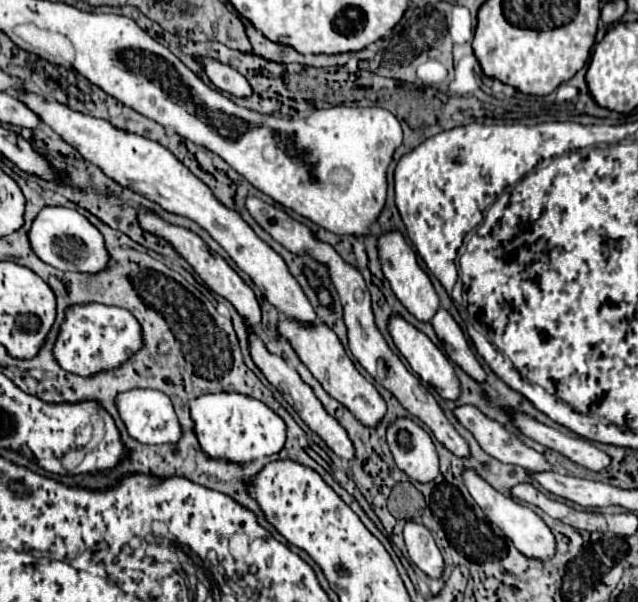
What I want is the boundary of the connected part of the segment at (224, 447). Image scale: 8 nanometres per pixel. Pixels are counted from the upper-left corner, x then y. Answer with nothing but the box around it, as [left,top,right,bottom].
[188,393,286,465]

